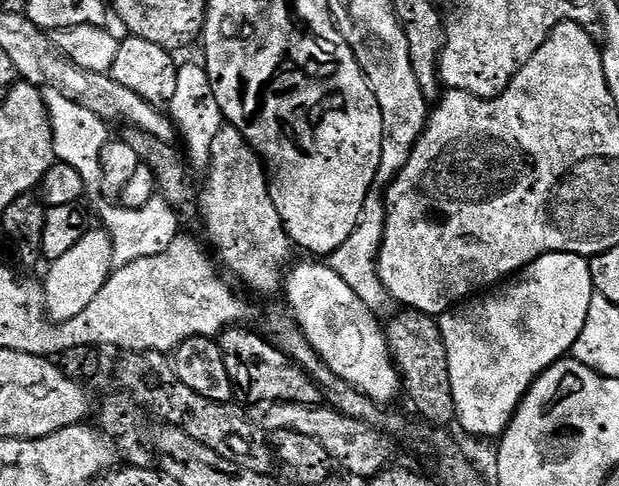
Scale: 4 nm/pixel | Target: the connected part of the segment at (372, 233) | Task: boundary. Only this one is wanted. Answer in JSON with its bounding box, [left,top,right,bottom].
[329,194,397,318]

